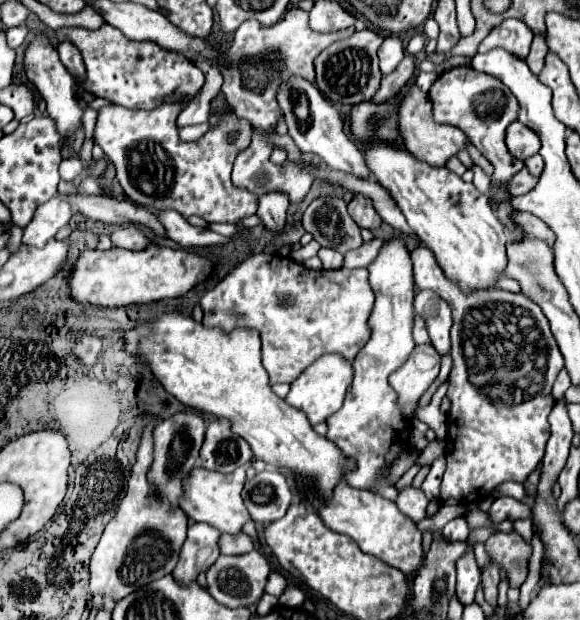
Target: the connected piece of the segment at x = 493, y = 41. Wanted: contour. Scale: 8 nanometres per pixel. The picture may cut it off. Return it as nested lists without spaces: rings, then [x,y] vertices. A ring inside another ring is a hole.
[[[509,18],[499,28],[493,28],[493,32],[489,32],[489,36],[479,44],[478,53],[485,53],[489,48],[499,46],[519,58],[527,58],[531,40],[533,32],[529,32],[529,28],[521,24],[521,20]]]

